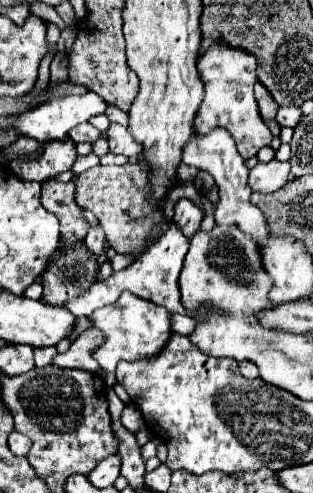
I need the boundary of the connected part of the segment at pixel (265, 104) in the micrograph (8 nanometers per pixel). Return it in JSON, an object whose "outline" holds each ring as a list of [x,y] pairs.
{"outline":[[[258,82],[254,86],[254,96],[256,96],[256,102],[258,102],[258,108],[260,108],[260,116],[262,120],[266,122],[266,126],[270,128],[272,136],[280,136],[280,124],[276,122],[276,112],[280,106],[276,106],[276,100],[272,100],[272,94],[268,90],[264,90],[264,86]]]}

